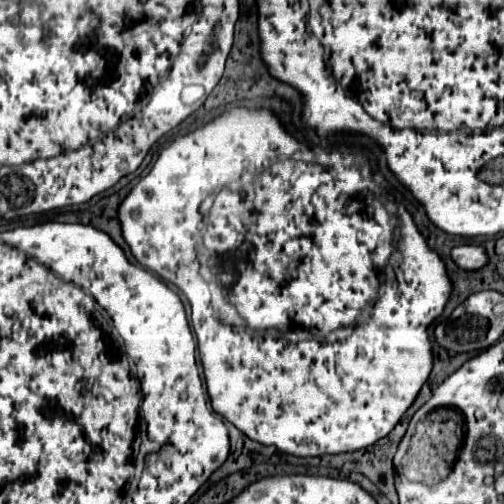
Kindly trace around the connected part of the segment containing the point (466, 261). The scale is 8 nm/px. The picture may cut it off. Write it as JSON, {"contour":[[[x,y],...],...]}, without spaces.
{"contour":[[[461,245],[461,247],[455,247],[451,251],[451,259],[461,267],[461,269],[467,269],[467,271],[473,271],[473,269],[479,269],[487,263],[487,255],[481,247],[475,247],[475,245]]]}

